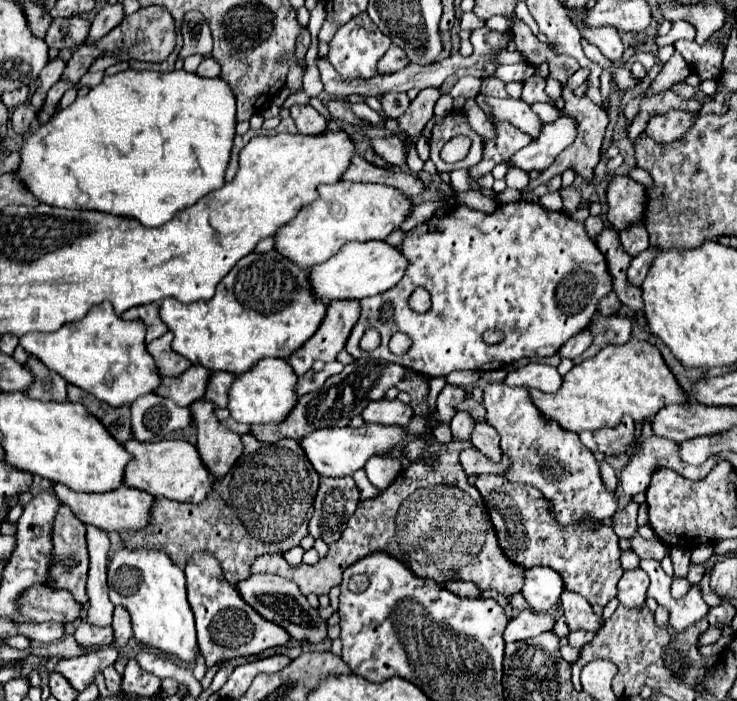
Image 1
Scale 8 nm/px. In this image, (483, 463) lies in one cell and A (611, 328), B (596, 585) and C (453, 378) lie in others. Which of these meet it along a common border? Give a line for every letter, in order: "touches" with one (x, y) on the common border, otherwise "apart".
A: apart
B: touches (491, 473)
C: apart

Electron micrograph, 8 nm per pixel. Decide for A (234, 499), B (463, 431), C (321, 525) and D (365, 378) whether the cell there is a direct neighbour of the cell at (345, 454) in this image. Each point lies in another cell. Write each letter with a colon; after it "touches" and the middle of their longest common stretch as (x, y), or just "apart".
A: touches (308, 460)
B: apart
C: touches (335, 478)
D: touches (323, 427)

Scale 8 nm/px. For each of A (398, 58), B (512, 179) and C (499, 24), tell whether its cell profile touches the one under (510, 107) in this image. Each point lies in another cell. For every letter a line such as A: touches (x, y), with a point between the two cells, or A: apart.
A: apart
B: apart
C: apart

